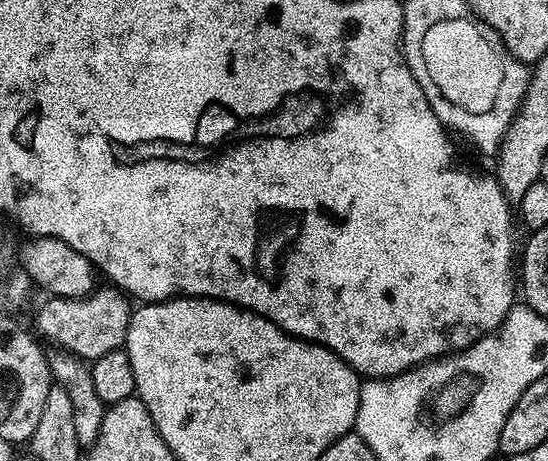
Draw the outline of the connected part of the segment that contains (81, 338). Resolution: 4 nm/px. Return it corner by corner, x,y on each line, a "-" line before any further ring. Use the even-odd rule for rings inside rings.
99,287
78,300
66,300
62,296
47,299
47,304
38,312
37,335
47,336
52,343
67,348
71,357
87,362
99,360
104,354
122,348
126,343
132,304
119,289
105,287

